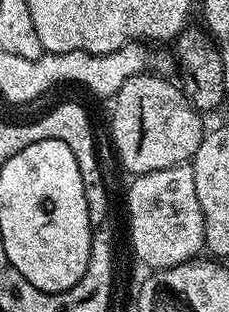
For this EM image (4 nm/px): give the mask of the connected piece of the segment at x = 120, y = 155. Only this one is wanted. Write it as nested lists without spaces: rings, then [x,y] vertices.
[[[153,73],[131,76],[111,98],[113,146],[118,160],[133,176],[186,165],[195,156],[203,137],[202,115],[187,100],[180,85]]]

